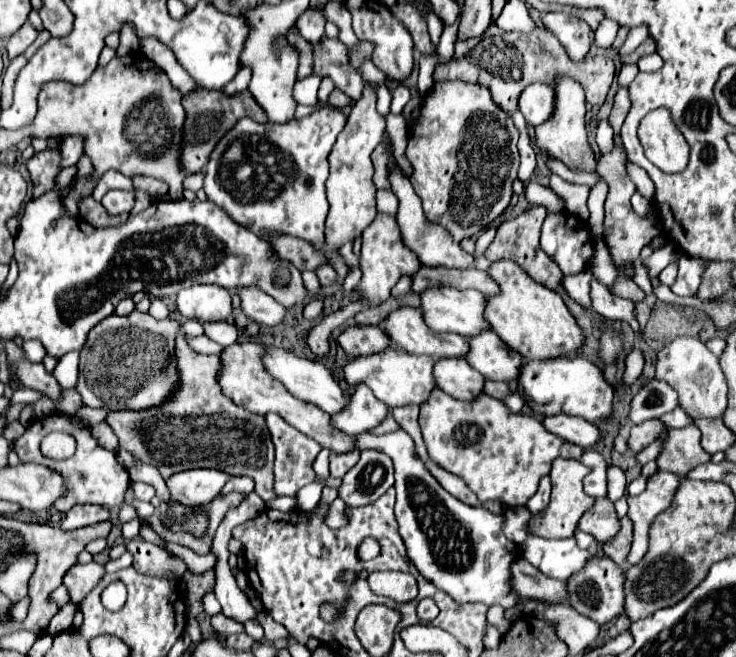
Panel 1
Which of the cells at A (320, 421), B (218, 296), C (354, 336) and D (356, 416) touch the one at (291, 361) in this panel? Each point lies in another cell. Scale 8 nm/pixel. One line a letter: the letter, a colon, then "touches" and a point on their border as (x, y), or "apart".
A: touches (289, 390)
B: apart
C: apart
D: touches (343, 411)

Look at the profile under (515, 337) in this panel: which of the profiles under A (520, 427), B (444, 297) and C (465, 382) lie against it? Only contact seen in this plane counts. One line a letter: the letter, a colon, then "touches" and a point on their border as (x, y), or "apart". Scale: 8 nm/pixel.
A: apart
B: touches (484, 313)
C: apart

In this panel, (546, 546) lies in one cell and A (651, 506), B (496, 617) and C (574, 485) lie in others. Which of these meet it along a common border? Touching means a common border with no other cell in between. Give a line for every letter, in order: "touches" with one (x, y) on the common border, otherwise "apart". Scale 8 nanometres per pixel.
A: apart
B: apart
C: touches (550, 538)

